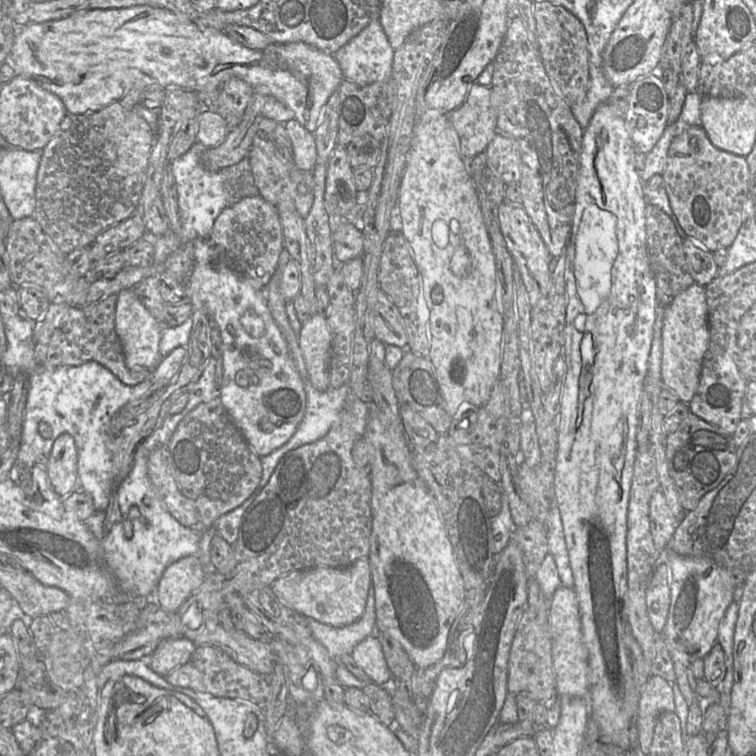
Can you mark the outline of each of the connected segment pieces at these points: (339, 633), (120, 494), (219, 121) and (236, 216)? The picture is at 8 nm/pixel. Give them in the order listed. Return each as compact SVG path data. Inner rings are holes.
M372 585L368 592L365 611L356 622L343 627L334 627L312 618L306 620L316 640L324 646L333 659L350 655L358 643L375 634L376 614Z
M20 309L17 315L4 318L3 324L7 348L2 357L2 367L14 378L19 373L25 373L29 379L25 416L18 437L17 463L23 463L28 468L35 466L39 456L48 457L58 436L63 433L71 435L77 449L78 481L81 490L92 497L95 508L95 513L85 520L85 524L99 541L102 538L104 524L121 526L124 535L131 538L133 531L130 520L139 516L137 505L143 506L145 499L147 507L150 507L150 502L160 499L158 489L157 492L149 493L153 491L151 487L154 487L147 470L149 456L156 448L168 445L179 423L190 409L188 403L181 413L168 414L162 425L142 442L135 453L129 474L120 483L115 483L114 459L110 450L110 422L123 406L140 398L149 389L152 385L152 372L149 372L149 377L143 382L128 386L95 361L79 366L47 369L38 364L34 356L32 337L35 322L27 318ZM112 492L116 492L117 503L120 503L118 521L106 516Z
M202 109L198 114L195 143L205 149L214 148L226 140L229 131L230 127L221 114Z
M260 195L243 198L225 207L216 219L208 239L224 265L252 286L263 290L285 248L278 210Z

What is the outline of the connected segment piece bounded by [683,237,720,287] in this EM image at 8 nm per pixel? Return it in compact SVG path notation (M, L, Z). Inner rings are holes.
M692 237L683 238L683 245L695 283L707 286L716 278L720 268L713 258L713 253Z

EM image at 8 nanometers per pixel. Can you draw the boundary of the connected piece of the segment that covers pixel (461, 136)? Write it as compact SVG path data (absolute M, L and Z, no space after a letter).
M475 82L463 103L448 114L458 137L460 151L467 159L486 151L498 133L497 113L490 95L490 87Z

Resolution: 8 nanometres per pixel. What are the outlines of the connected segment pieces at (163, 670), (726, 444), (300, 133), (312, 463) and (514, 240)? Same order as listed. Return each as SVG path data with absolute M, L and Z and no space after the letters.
M172 638L164 641L146 662L154 672L165 677L187 663L196 648L187 638Z
M693 413L666 438L666 460L680 504L685 511L694 510L701 498L717 487L730 473L736 460L736 445L731 435Z
M296 119L284 124L289 135L296 166L302 170L313 170L317 162L317 149L312 132L306 130Z
M351 411L341 413L340 423L320 440L288 451L278 462L267 484L243 515L234 549L234 564L227 573L208 572L201 587L175 612L183 610L183 622L191 631L213 628L225 598L249 586L270 586L277 578L292 571L317 567L339 568L367 557L372 526L371 482L352 457L357 439L350 426Z
M504 201L497 206L497 214L506 246L520 273L530 304L534 307L550 292L552 286L550 263L553 257L522 205Z

